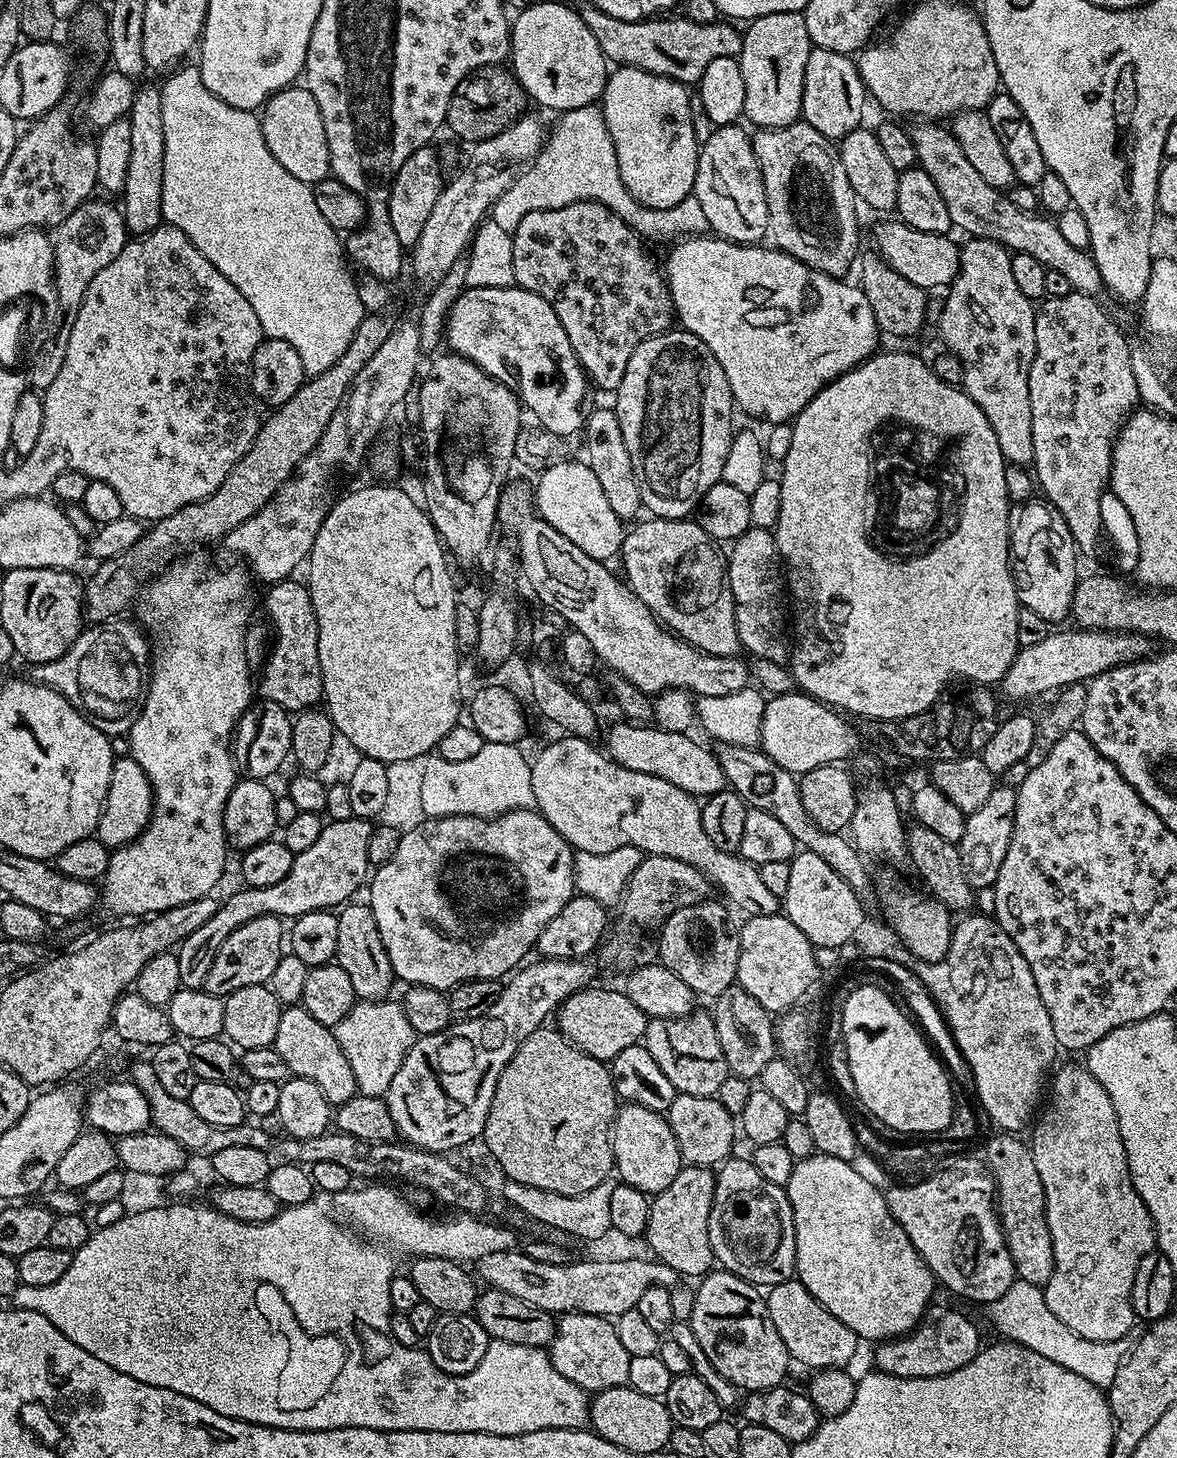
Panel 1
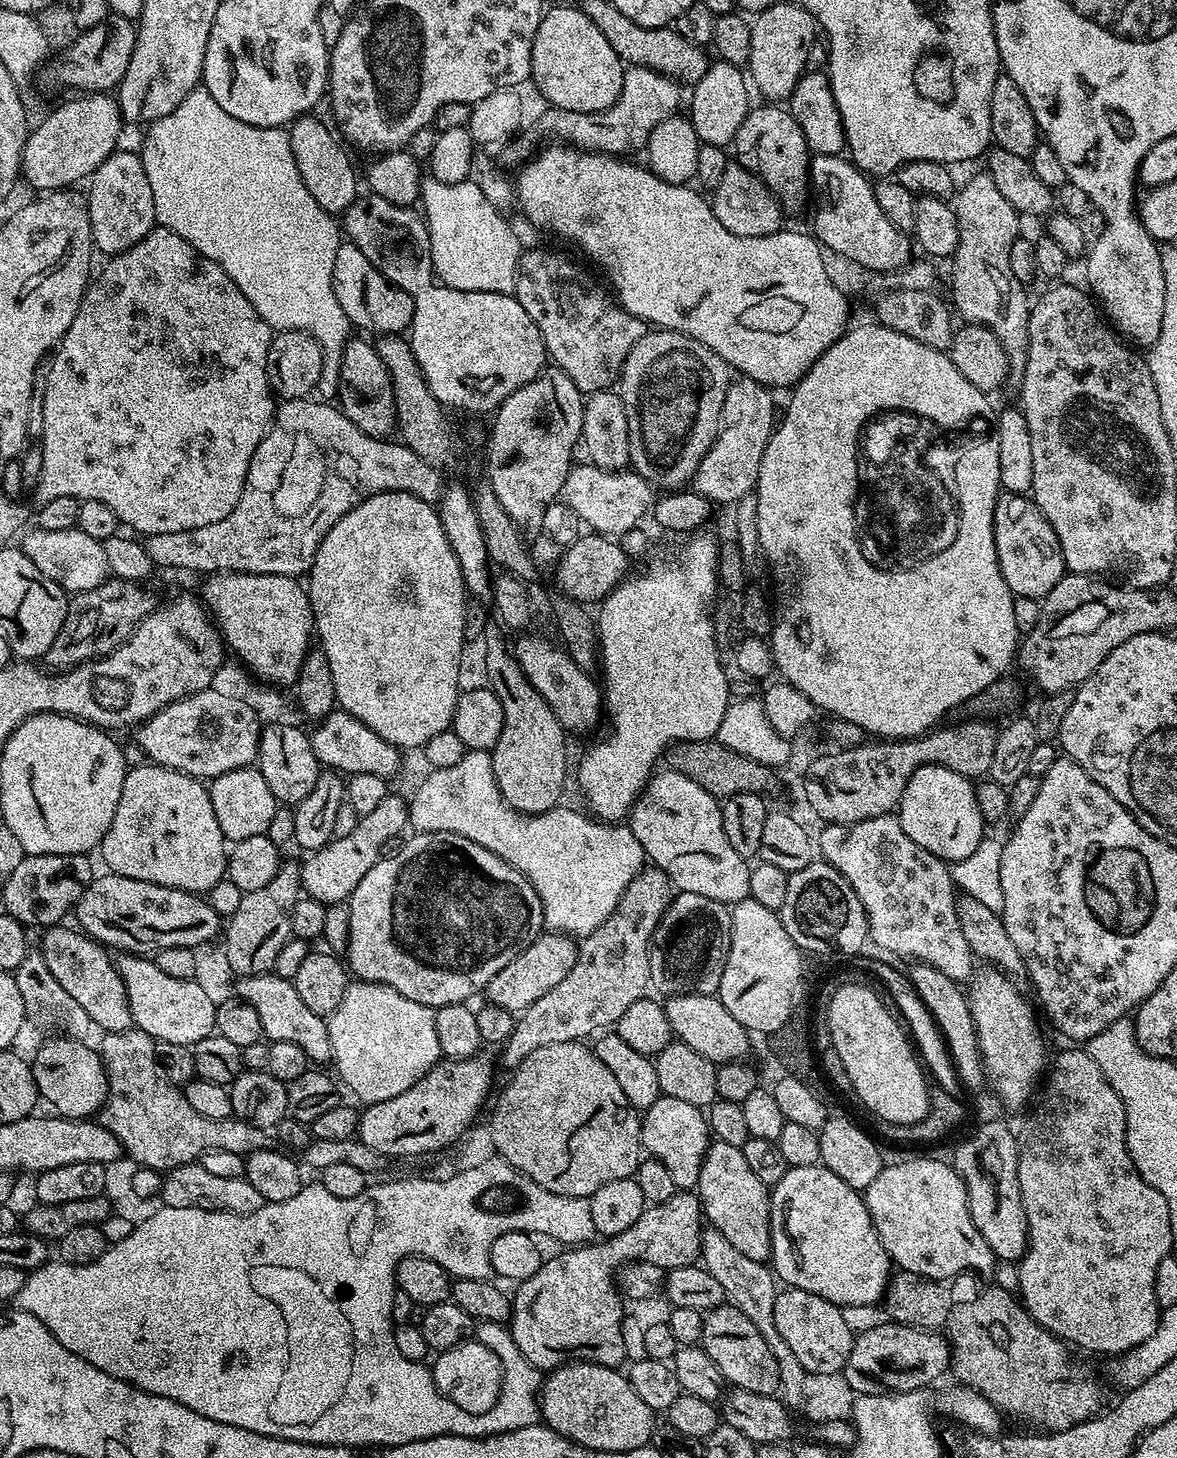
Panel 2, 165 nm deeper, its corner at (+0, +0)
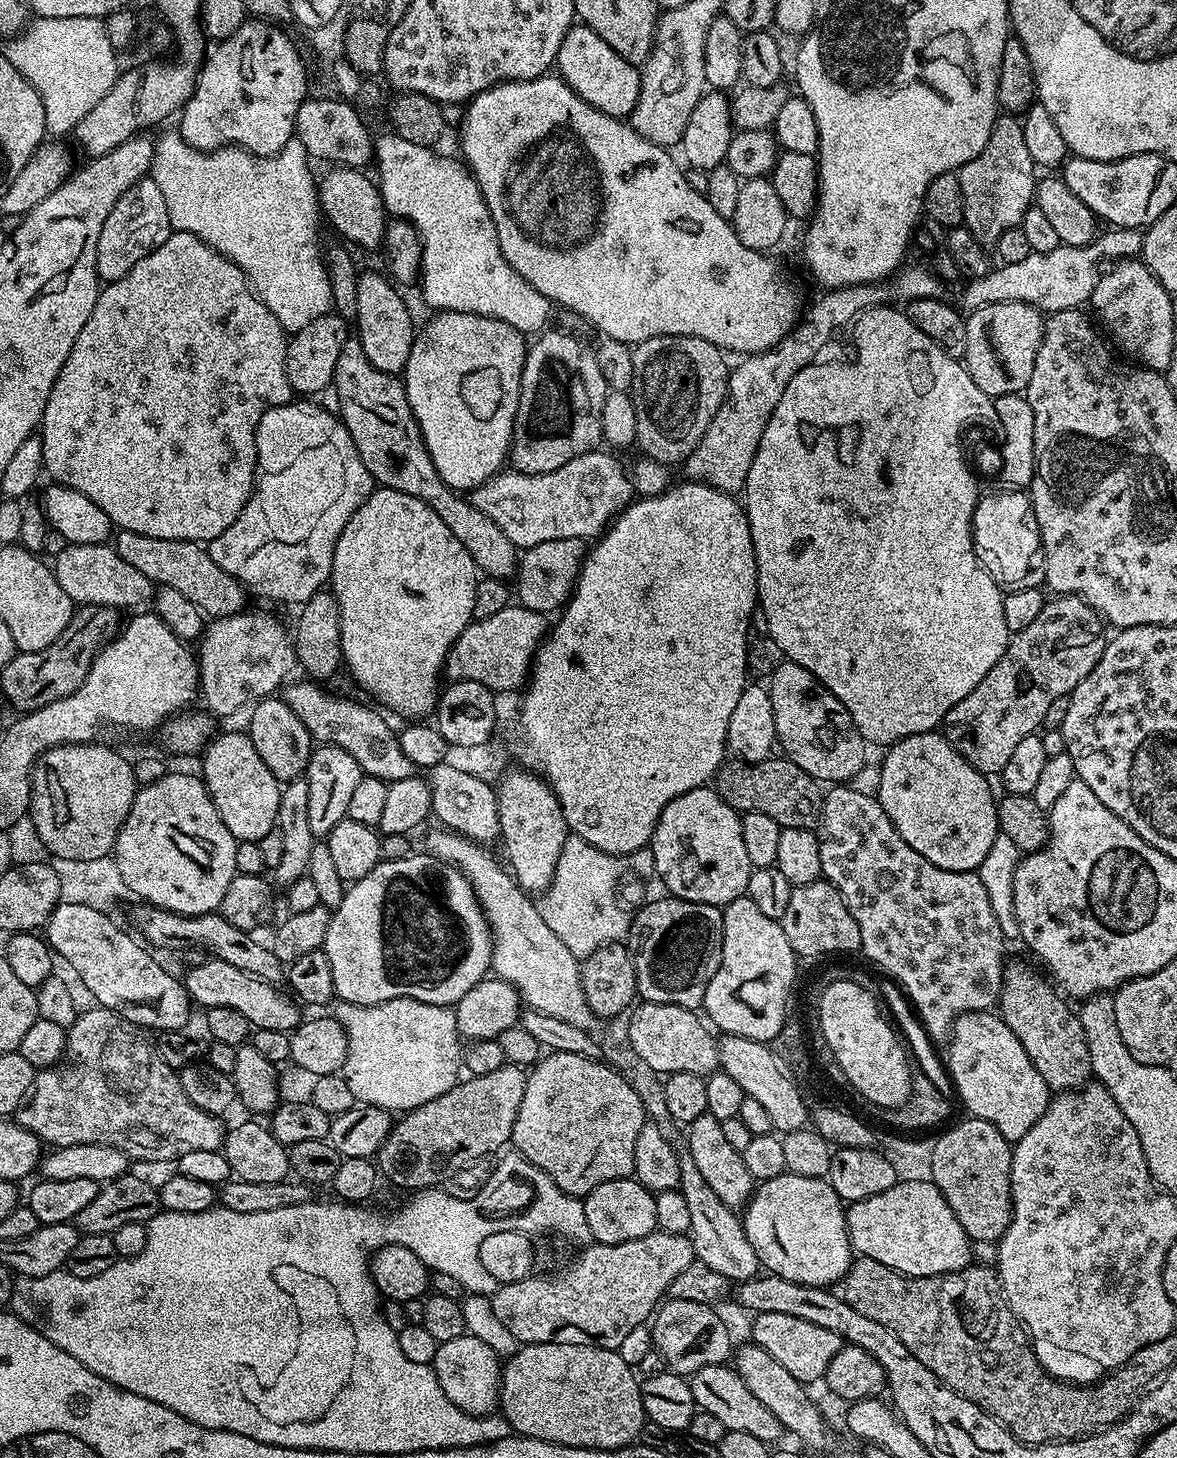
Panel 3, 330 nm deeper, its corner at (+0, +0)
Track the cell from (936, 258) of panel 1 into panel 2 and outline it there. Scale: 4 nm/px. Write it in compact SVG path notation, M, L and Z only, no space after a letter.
M813 155L810 160L810 180L815 187L816 184L820 187L820 205L816 208L811 231L821 245L852 259L869 274L896 274L909 264L914 256L914 244L909 233L891 224L876 201L869 177L847 155Z

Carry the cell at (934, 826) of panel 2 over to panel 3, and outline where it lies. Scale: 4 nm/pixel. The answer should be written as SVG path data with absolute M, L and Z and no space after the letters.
M936 730L902 738L885 752L888 753L880 768L880 785L874 788L874 795L882 810L886 810L890 822L894 822L898 834L902 834L922 858L934 862L934 866L942 866L942 870L976 872L1000 831L996 813L998 800L995 795L992 797L989 777L966 762L952 743Z

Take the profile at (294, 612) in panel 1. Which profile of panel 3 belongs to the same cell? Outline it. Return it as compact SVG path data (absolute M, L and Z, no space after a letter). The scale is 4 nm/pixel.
M117 531L114 547L122 562L130 562L130 566L146 574L146 578L150 578L153 585L178 590L178 594L186 594L186 598L197 604L205 617L215 618L245 611L244 585L230 574L226 574L226 570L222 570L218 562L210 558L207 547L201 546L197 541L150 538L146 534Z

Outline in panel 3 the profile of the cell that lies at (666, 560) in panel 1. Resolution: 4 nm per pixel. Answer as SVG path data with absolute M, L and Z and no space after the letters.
M554 539L540 542L537 546L525 549L517 561L517 573L514 580L514 594L518 596L517 603L535 613L545 616L552 611L559 611L564 607L576 580L580 575L581 566L586 555L585 541L580 539Z

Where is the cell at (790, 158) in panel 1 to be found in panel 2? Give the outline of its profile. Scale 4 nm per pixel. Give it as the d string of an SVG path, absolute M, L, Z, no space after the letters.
M764 102L761 105L761 108L749 107L742 126L738 126L734 148L744 156L752 156L756 152L755 167L758 169L758 175L773 196L780 201L781 209L800 208L807 202L808 188L810 189L808 143L787 107L777 106L772 102Z

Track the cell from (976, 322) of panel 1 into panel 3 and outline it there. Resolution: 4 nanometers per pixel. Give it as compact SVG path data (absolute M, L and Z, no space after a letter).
M1012 114L997 115L990 138L986 138L986 146L982 146L982 154L970 158L970 162L958 169L964 199L963 227L974 234L979 244L995 245L1003 232L1020 227L1024 212L1036 195L1036 172L1038 166L1026 150L1020 120Z

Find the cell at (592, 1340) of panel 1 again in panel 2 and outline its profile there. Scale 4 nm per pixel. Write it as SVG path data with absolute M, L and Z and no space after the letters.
M678 1190L670 1198L666 1198L666 1202L661 1204L653 1204L645 1207L642 1218L638 1218L638 1222L634 1222L634 1226L630 1226L630 1230L622 1230L622 1234L617 1236L609 1236L601 1239L599 1242L589 1242L579 1246L569 1247L567 1250L560 1250L557 1256L552 1256L543 1261L538 1270L538 1274L534 1274L529 1280L519 1281L520 1288L511 1297L512 1301L512 1318L510 1321L510 1329L512 1328L512 1340L516 1343L516 1348L521 1352L523 1359L531 1364L536 1370L551 1370L559 1368L561 1364L585 1360L591 1364L601 1364L607 1368L619 1369L625 1363L624 1360L624 1307L625 1301L622 1299L617 1281L614 1279L614 1270L619 1269L625 1264L632 1263L633 1260L645 1260L646 1262L654 1262L659 1264L661 1268L667 1270L669 1268L681 1268L687 1264L697 1263L700 1255L700 1233L702 1231L702 1209L700 1207L700 1198L695 1191Z

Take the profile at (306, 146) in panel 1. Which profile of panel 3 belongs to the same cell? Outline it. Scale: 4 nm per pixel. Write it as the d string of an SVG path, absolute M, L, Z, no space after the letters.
M336 166L333 172L328 172L318 180L318 203L323 217L332 223L340 236L345 236L349 245L357 244L360 248L379 249L384 243L386 213L380 197L379 187L371 175L361 169L347 166Z

